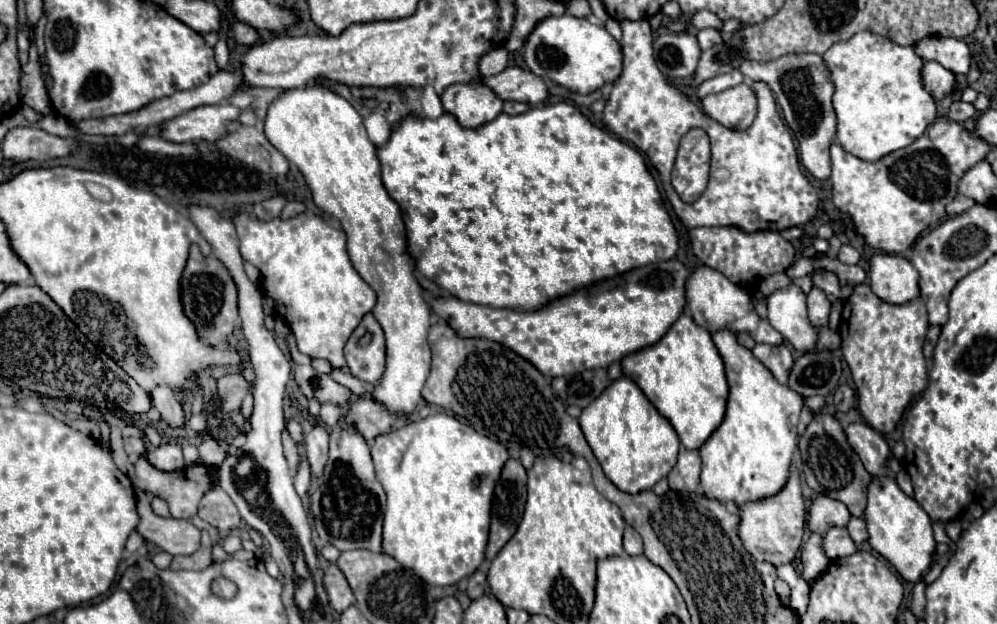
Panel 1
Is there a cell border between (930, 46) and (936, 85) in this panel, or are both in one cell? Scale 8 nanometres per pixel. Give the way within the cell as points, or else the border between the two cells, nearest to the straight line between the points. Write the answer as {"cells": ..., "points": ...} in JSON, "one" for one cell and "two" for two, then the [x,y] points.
{"cells":"two","points":[[924,62],[936,61],[937,63],[943,65],[945,69],[949,69],[949,71],[952,71],[956,75]]}

